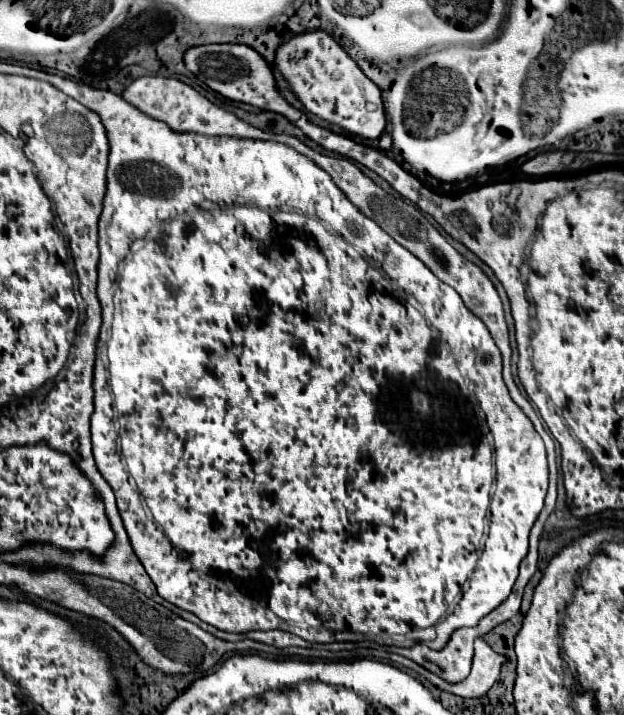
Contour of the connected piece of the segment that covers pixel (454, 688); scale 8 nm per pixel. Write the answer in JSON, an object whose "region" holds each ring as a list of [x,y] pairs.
{"region":[[[476,639],[474,643],[474,663],[472,663],[472,673],[462,681],[462,683],[446,683],[440,677],[436,677],[434,673],[428,673],[426,669],[422,669],[420,665],[412,663],[406,657],[400,655],[388,655],[388,661],[398,663],[402,667],[408,667],[412,671],[416,671],[418,675],[422,675],[426,681],[430,681],[434,687],[454,693],[458,697],[484,697],[484,693],[496,683],[498,675],[500,675],[500,667],[504,663],[504,657],[494,653],[492,647],[484,641],[484,639]]]}

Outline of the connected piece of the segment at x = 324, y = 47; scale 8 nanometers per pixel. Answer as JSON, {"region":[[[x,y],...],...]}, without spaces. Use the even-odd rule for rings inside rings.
{"region":[[[322,31],[300,33],[282,43],[278,51],[282,75],[288,79],[292,91],[310,113],[366,139],[380,137],[386,127],[382,93],[330,35]],[[364,87],[368,87],[368,93],[364,93]]]}

